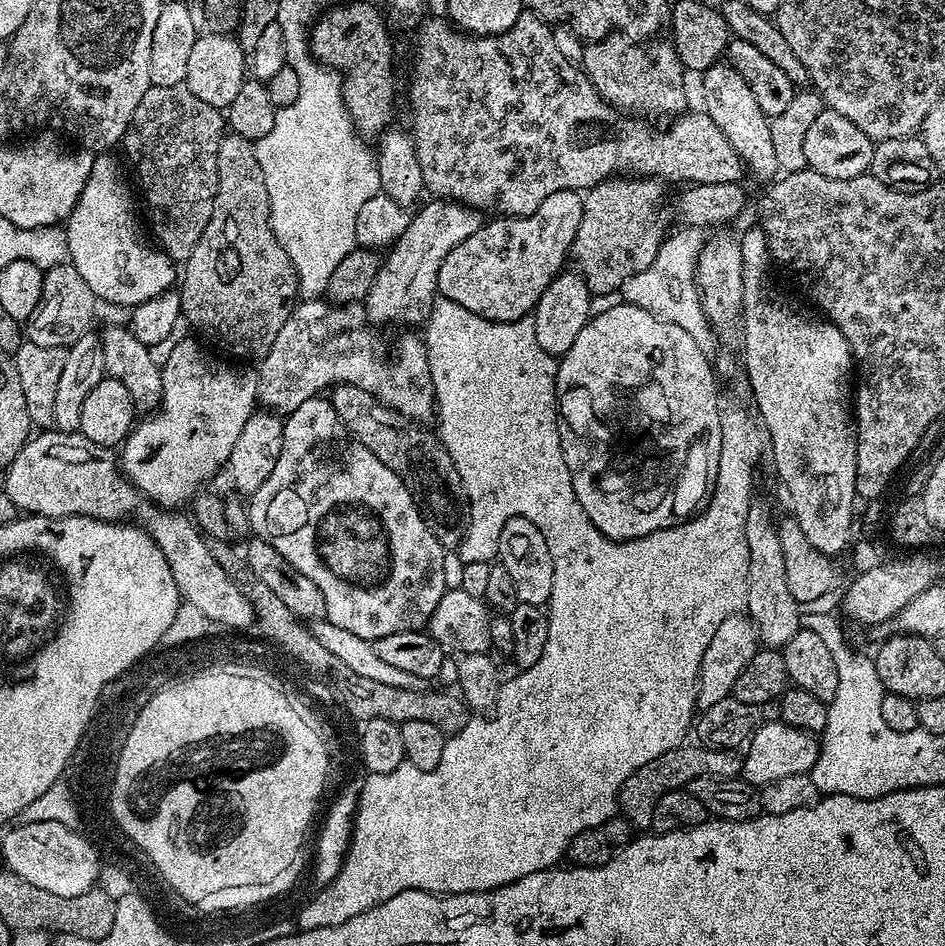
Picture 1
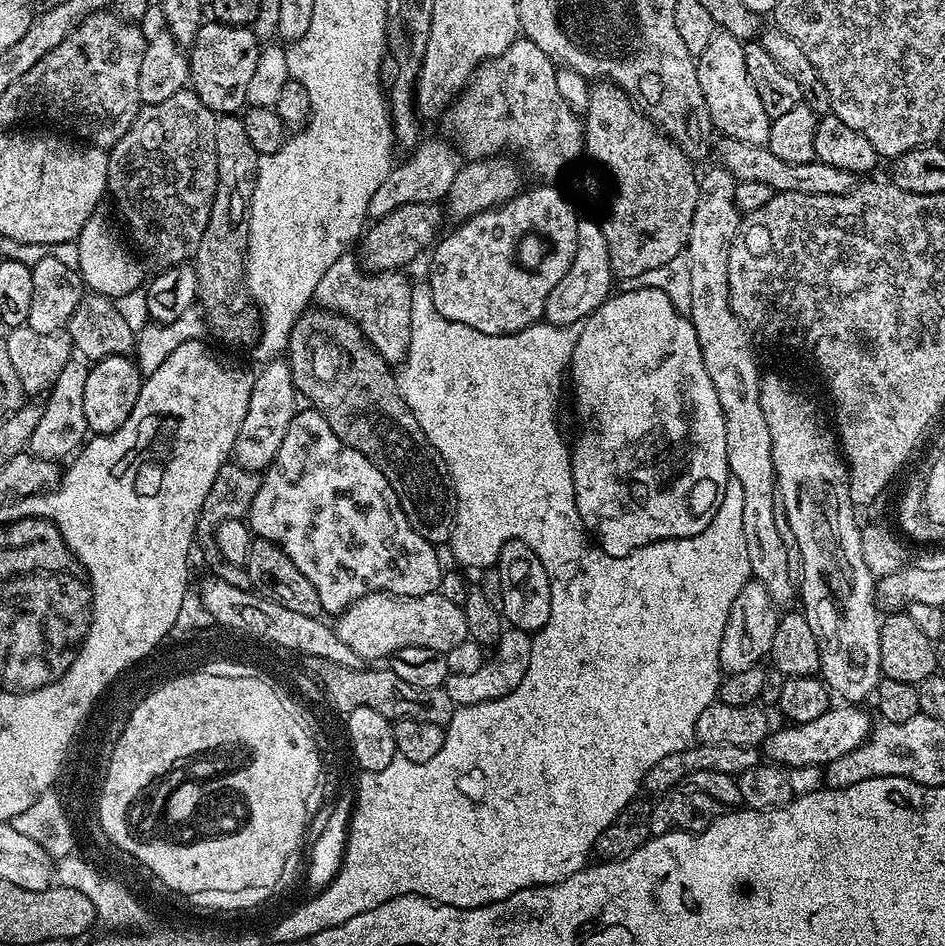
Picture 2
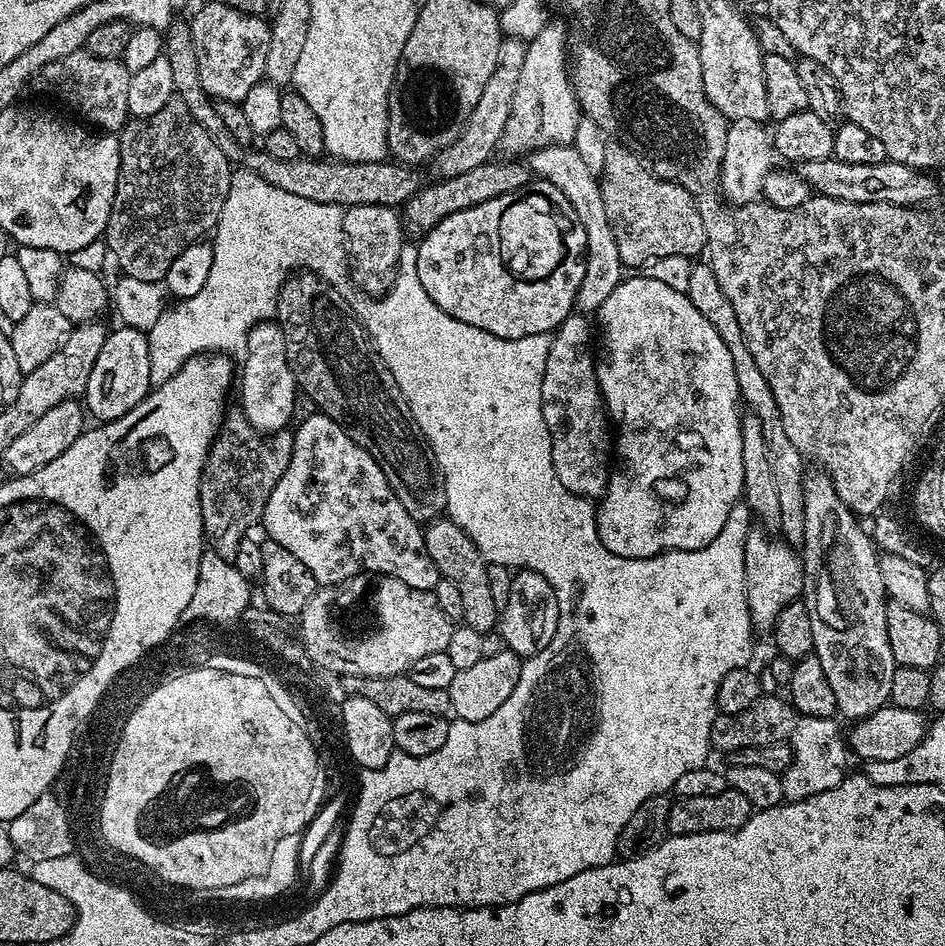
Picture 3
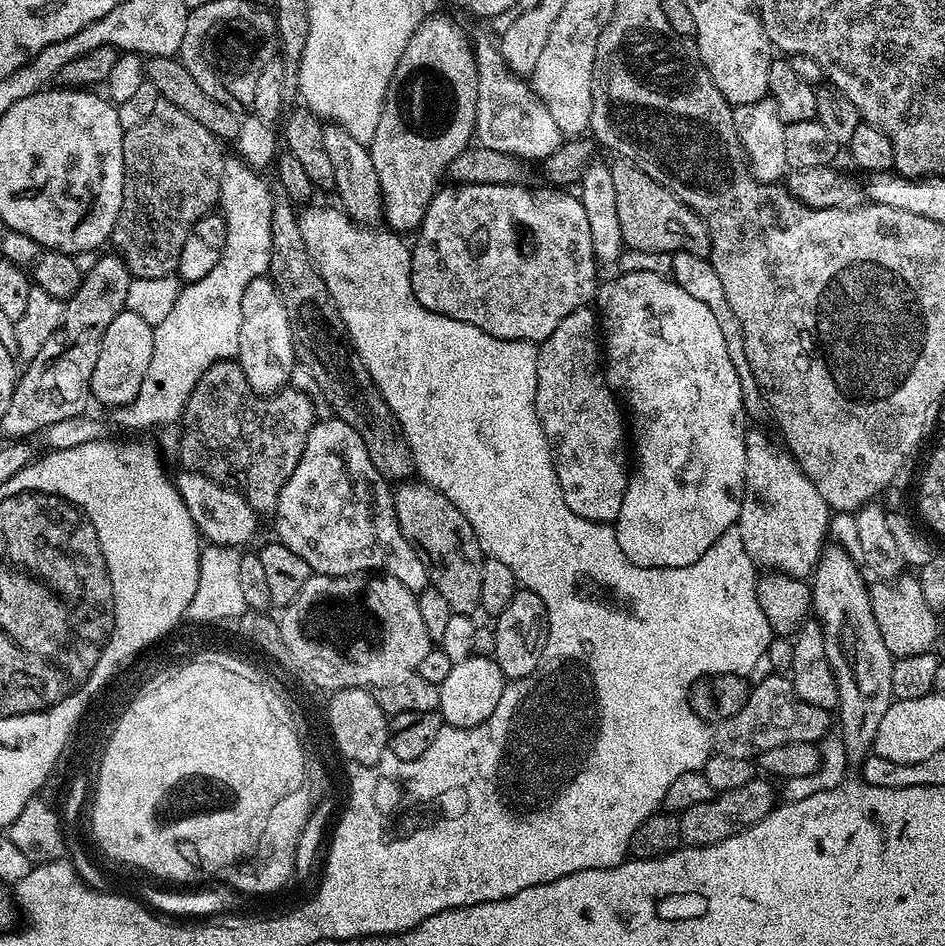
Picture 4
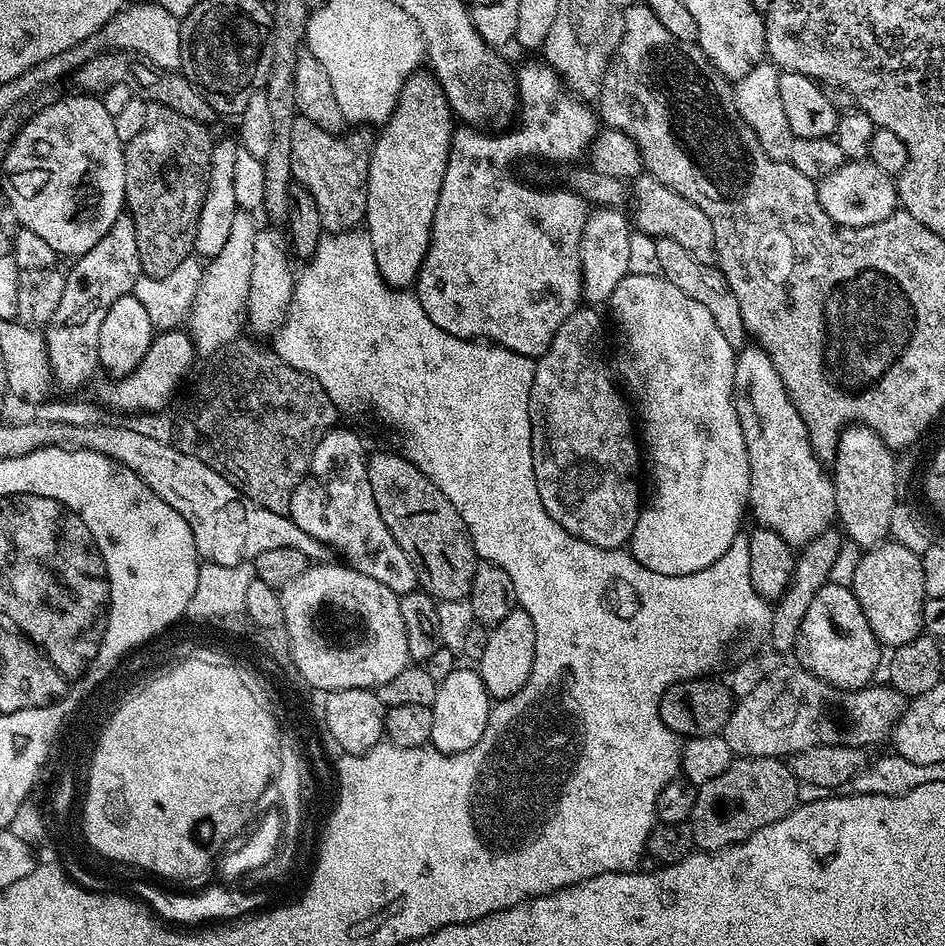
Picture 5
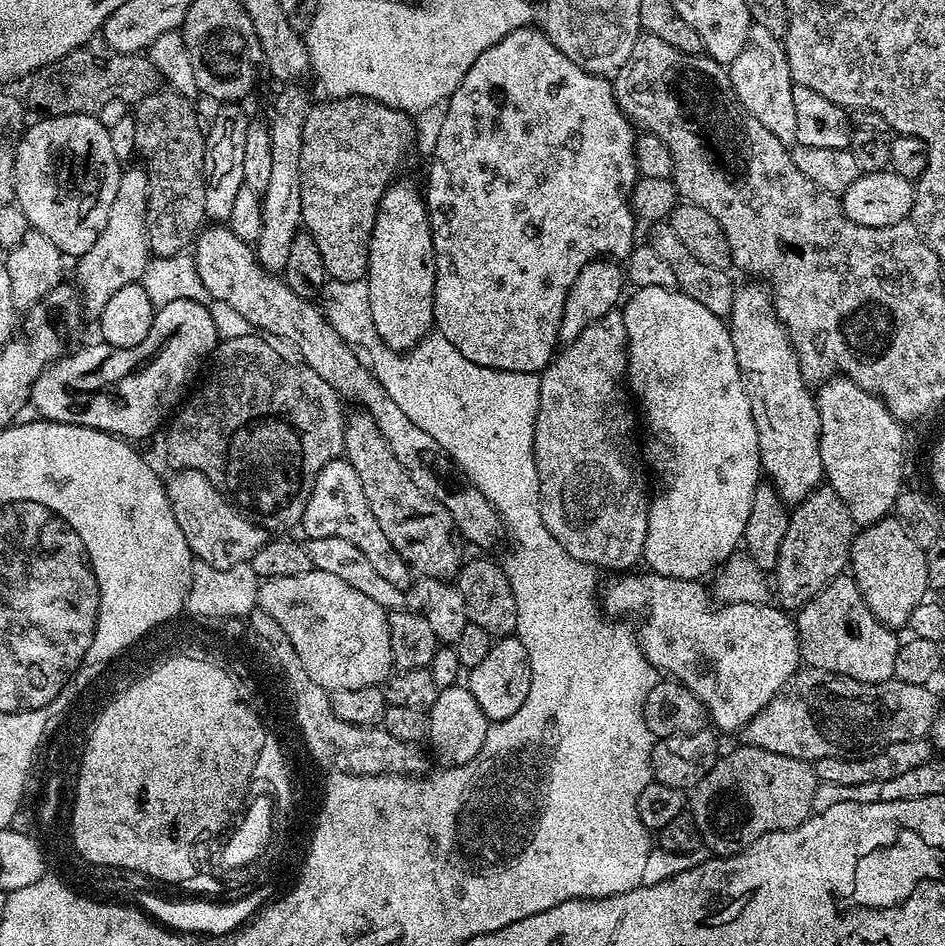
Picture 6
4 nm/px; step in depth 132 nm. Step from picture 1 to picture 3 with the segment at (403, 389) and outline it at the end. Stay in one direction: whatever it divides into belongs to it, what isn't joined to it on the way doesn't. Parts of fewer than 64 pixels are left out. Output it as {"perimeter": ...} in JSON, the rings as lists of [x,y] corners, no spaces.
{"perimeter":[[[354,205],[344,214],[344,235],[346,252],[350,257],[350,272],[368,294],[384,294],[396,280],[396,267],[404,252],[405,221],[395,207],[385,205]]]}

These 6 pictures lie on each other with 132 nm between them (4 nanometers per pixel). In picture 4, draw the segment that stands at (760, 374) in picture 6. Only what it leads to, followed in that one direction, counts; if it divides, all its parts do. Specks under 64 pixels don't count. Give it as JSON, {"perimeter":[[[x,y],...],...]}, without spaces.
{"perimeter":[[[749,427],[744,434],[746,442],[746,474],[744,475],[744,497],[740,507],[738,527],[742,534],[742,546],[746,546],[746,554],[752,563],[764,570],[785,572],[787,576],[811,577],[816,564],[826,547],[824,535],[828,532],[828,503],[814,490],[814,482],[806,478],[806,474],[775,439],[771,440],[760,428]]]}

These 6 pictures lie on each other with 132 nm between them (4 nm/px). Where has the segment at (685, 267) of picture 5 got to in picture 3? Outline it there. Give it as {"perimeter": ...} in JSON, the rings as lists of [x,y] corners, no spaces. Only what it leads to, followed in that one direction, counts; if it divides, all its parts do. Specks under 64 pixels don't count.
{"perimeter":[[[711,263],[696,264],[689,270],[686,291],[690,302],[694,302],[695,308],[702,314],[702,318],[706,318],[706,322],[710,322],[710,326],[714,326],[714,330],[718,330],[718,338],[722,338],[722,342],[726,342],[726,350],[730,350],[730,358],[734,358],[734,374],[738,378],[741,401],[745,405],[752,404],[752,408],[750,408],[751,415],[756,416],[758,422],[761,423],[762,438],[766,442],[766,458],[770,461],[770,470],[774,470],[774,487],[778,493],[778,514],[780,515],[778,528],[784,531],[782,533],[783,537],[790,544],[794,546],[803,545],[804,481],[802,473],[805,471],[806,457],[800,453],[798,446],[794,446],[794,442],[790,442],[790,438],[786,438],[786,430],[782,427],[782,414],[778,410],[778,402],[774,402],[774,393],[770,391],[766,378],[762,378],[758,366],[754,366],[754,354],[750,354],[750,346],[746,346],[746,338],[742,334],[742,326],[738,326],[738,314],[734,314],[734,306],[730,306],[730,298],[726,298],[726,294],[722,294],[722,286],[718,286],[718,278],[714,274]]]}

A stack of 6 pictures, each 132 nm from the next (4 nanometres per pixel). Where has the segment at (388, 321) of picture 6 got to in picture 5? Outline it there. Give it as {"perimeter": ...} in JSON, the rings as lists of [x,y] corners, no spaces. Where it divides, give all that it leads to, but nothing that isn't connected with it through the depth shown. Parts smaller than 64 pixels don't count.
{"perimeter":[[[417,70],[413,72],[412,77],[404,83],[404,89],[400,92],[400,97],[394,106],[394,110],[390,114],[390,118],[384,121],[382,127],[379,129],[380,137],[378,137],[377,140],[374,140],[374,143],[371,145],[368,158],[368,193],[366,194],[364,224],[366,225],[366,231],[370,238],[370,242],[374,246],[374,258],[378,262],[378,270],[382,274],[382,278],[389,286],[397,290],[408,290],[415,285],[416,276],[420,272],[422,262],[428,253],[428,243],[432,237],[434,210],[438,206],[438,194],[442,190],[442,178],[446,178],[446,162],[448,161],[448,155],[450,154],[453,131],[454,117],[452,114],[452,107],[448,105],[448,99],[442,90],[442,86],[437,82],[431,71]]]}

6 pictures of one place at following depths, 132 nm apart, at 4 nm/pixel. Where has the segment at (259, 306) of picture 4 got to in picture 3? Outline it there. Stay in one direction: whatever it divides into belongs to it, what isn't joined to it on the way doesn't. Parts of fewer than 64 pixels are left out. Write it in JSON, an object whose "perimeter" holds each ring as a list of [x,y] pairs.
{"perimeter":[[[276,322],[256,325],[248,334],[248,352],[242,357],[242,364],[244,373],[238,376],[238,392],[240,388],[240,400],[244,403],[242,411],[250,426],[261,434],[285,431],[293,423],[298,389],[286,354],[283,327]]]}

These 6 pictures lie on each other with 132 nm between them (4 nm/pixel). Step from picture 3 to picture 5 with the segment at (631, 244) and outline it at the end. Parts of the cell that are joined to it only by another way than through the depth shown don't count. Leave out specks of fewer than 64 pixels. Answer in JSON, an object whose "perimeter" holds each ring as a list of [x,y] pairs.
{"perimeter":[[[641,174],[630,188],[631,206],[630,220],[637,233],[645,232],[651,238],[674,238],[674,242],[679,242],[685,250],[690,250],[698,262],[712,264],[715,261],[714,226],[710,226],[710,218],[706,218],[706,214],[702,214],[694,202],[686,202],[682,194],[674,194],[674,190],[662,186],[662,182],[653,176]]]}

